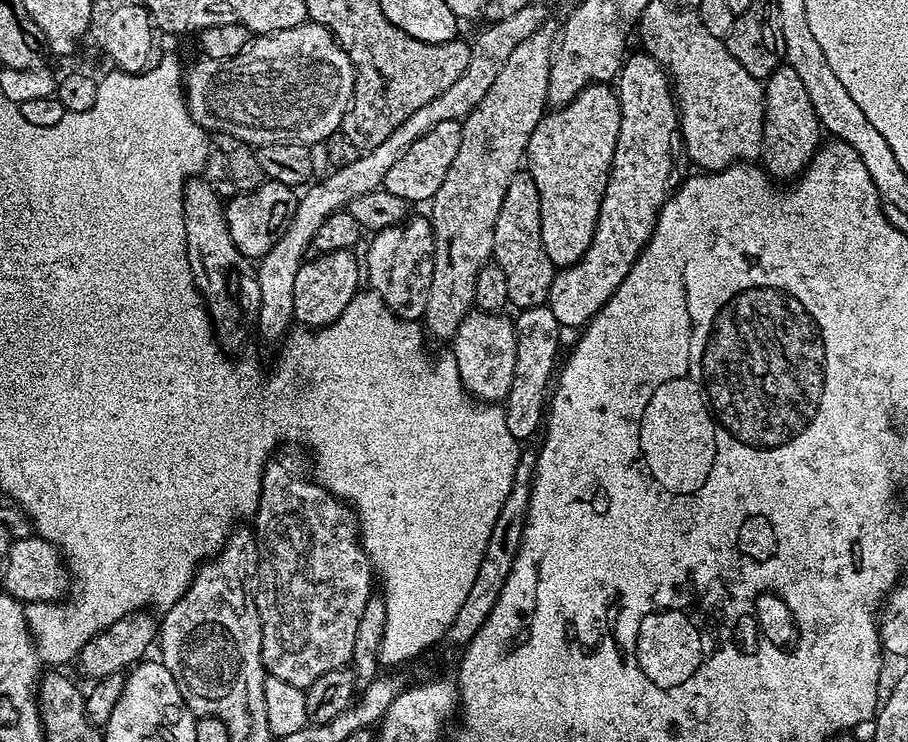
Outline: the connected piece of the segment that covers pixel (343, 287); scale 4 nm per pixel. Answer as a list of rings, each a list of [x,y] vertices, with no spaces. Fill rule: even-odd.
[[[343,248],[330,254],[321,256],[312,256],[305,259],[304,265],[298,270],[298,278],[294,278],[294,310],[293,317],[297,321],[301,320],[303,327],[308,330],[324,328],[327,324],[332,323],[350,306],[350,302],[356,297],[356,293],[362,284],[362,264],[356,261],[355,251]]]

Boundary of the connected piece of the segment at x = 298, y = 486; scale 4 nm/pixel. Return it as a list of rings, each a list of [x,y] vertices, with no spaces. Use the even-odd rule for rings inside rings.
[[[277,458],[269,459],[264,467],[262,490],[260,491],[260,504],[256,508],[254,517],[254,531],[256,534],[256,553],[260,561],[256,564],[256,579],[254,581],[254,595],[258,606],[258,618],[262,626],[262,662],[265,673],[274,678],[282,678],[282,682],[290,682],[290,686],[298,686],[307,690],[322,674],[330,674],[330,670],[351,665],[354,654],[354,637],[358,634],[358,618],[362,618],[362,610],[366,602],[374,595],[374,573],[368,555],[360,544],[360,525],[356,522],[355,511],[345,501],[330,493],[316,483],[315,479],[299,476],[292,468],[287,468]]]

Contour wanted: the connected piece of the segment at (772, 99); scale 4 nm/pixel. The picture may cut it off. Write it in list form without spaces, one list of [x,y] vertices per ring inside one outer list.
[[[775,68],[764,85],[764,143],[762,167],[769,176],[780,182],[788,182],[808,167],[813,154],[822,143],[820,119],[802,86],[802,78],[792,68]]]

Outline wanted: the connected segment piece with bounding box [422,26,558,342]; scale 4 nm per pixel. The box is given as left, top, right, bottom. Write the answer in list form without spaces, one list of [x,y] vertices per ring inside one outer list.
[[[541,26],[534,34],[530,34],[530,38],[526,38],[526,42],[518,42],[518,46],[514,46],[510,58],[506,58],[506,66],[498,70],[494,86],[486,90],[486,98],[482,98],[482,102],[478,102],[478,106],[474,106],[474,110],[470,110],[468,117],[462,121],[462,143],[458,145],[458,154],[454,157],[454,163],[446,173],[442,186],[438,186],[430,201],[434,274],[430,278],[430,294],[426,298],[422,324],[431,335],[433,332],[444,342],[451,341],[462,318],[473,311],[476,303],[474,282],[478,282],[478,270],[493,259],[494,226],[498,222],[498,210],[502,210],[502,198],[506,198],[510,178],[514,178],[514,174],[521,171],[525,163],[530,134],[534,134],[538,122],[546,115],[552,53],[558,39],[557,29],[548,27]]]

